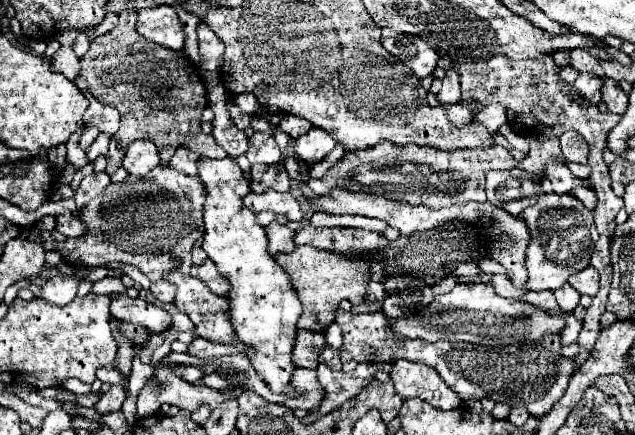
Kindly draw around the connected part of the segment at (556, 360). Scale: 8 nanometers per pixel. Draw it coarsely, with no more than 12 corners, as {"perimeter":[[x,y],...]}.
{"perimeter":[[337,308],[341,362],[429,364],[463,400],[545,416],[575,358],[559,334],[489,348],[389,334]]}

